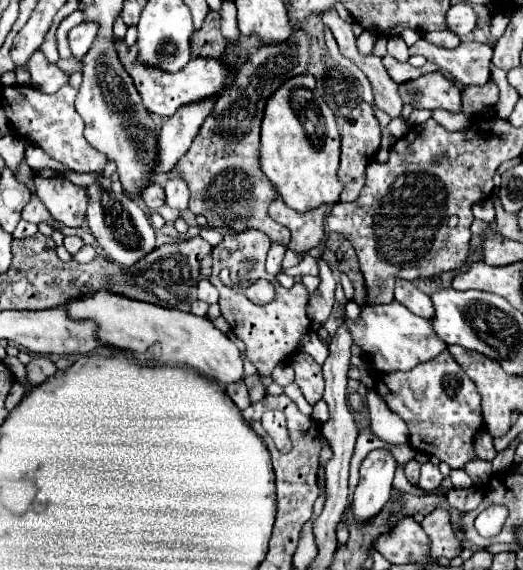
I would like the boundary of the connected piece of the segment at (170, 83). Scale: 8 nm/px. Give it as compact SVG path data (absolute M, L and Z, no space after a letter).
M115 43L115 45L117 45L117 51L119 51L119 59L123 61L125 69L131 73L131 77L133 77L133 81L137 85L137 91L139 91L139 95L143 99L143 105L147 107L147 111L151 111L155 115L161 115L161 117L175 115L175 111L179 107L183 107L183 105L223 95L233 85L233 79L235 79L235 75L239 71L237 65L229 67L221 59L197 57L197 59L191 59L183 67L183 71L179 71L179 73L159 73L159 69L147 69L147 65L137 65L135 47L127 49L125 43Z

